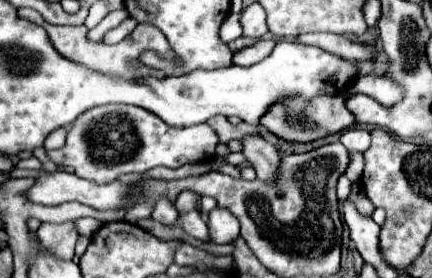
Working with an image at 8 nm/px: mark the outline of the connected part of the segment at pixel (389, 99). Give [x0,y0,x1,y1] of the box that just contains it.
[348,77,402,107]

